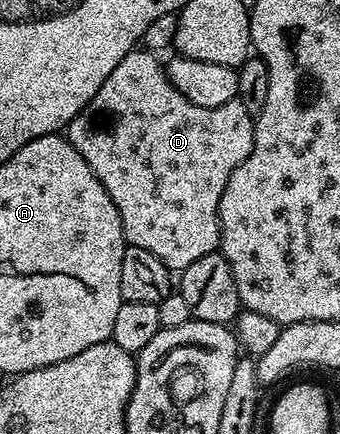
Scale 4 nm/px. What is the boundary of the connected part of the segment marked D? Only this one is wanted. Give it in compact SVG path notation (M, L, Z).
M145 48L130 50L128 56L124 56L124 60L120 60L120 64L116 64L116 68L112 68L108 80L104 80L104 84L100 84L100 92L96 92L96 96L92 96L92 100L88 100L86 107L70 121L64 134L76 148L76 152L80 152L80 156L84 156L84 160L88 160L88 168L92 168L92 172L96 172L96 180L100 180L100 184L104 184L108 196L112 196L112 200L120 212L120 224L127 243L136 248L144 248L144 252L152 252L152 256L156 256L156 260L164 263L171 272L181 272L184 268L188 268L188 264L200 260L200 256L208 256L219 249L222 241L220 220L218 219L220 196L228 184L228 176L232 176L232 172L245 160L248 152L252 152L254 118L248 112L248 108L244 108L244 104L237 100L228 104L220 104L216 108L200 108L200 104L192 104L170 83L163 63L161 61L158 63L158 58L157 53Z

